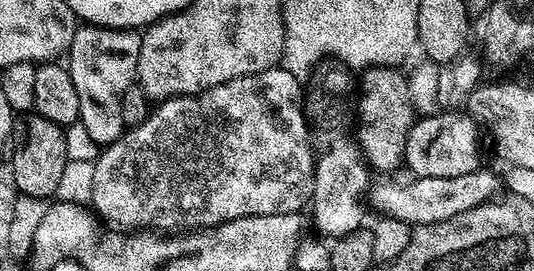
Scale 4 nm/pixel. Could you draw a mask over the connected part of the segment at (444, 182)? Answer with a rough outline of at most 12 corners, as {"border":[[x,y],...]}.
{"border":[[483,166],[460,178],[371,183],[379,217],[444,222],[499,195]]}

